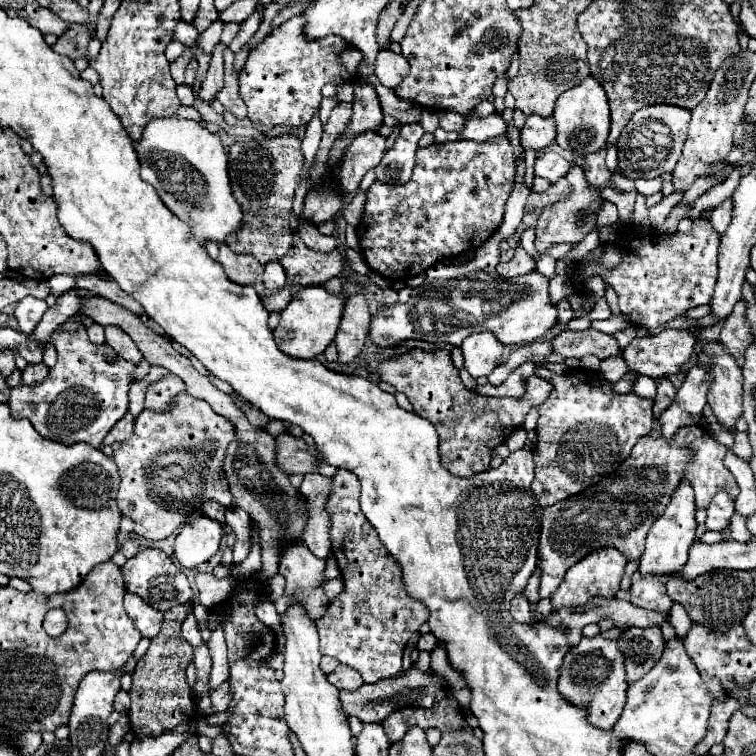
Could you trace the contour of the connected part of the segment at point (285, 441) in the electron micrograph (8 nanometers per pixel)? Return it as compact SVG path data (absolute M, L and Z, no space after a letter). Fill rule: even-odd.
M283 432L275 438L277 446L277 466L285 474L307 474L315 472L315 458L319 452L315 446L307 446L303 438L295 438L289 432Z

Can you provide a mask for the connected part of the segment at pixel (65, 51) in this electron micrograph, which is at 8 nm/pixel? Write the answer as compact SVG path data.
M71 24L69 30L63 36L59 36L57 42L51 48L57 54L63 54L63 56L69 56L71 60L77 60L77 58L85 58L87 56L89 40L91 40L89 26Z

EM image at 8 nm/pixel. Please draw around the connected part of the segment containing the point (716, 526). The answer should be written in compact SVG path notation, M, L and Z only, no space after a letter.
M719 492L713 496L709 508L707 508L707 520L705 520L705 528L707 530L725 530L727 524L729 524L729 518L733 516L733 500L725 494L725 492Z

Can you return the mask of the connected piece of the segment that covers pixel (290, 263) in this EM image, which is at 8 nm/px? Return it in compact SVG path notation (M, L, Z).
M295 234L293 248L289 254L285 254L285 258L281 258L281 266L289 276L295 276L295 280L289 284L311 286L325 284L329 278L339 276L345 268L345 258L337 248L331 252L315 252Z

